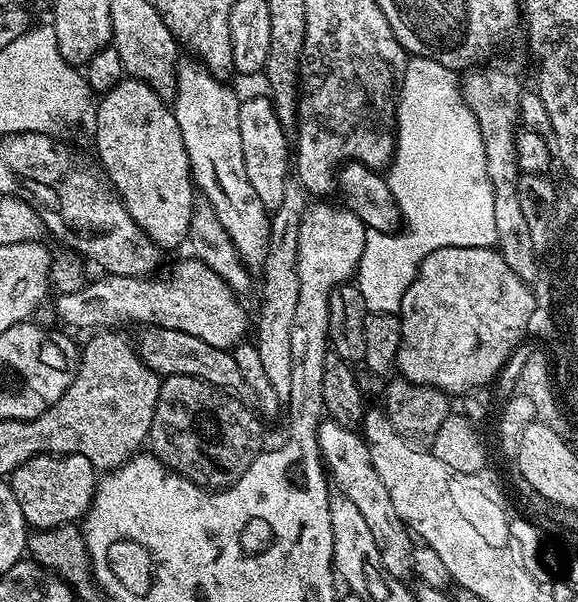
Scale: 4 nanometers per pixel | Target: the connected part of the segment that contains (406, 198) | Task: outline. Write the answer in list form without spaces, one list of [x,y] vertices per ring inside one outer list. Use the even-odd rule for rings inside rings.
[[[412,56],[405,67],[405,79],[399,89],[399,106],[395,109],[395,156],[391,158],[385,176],[389,191],[393,191],[393,199],[397,199],[399,216],[405,228],[394,233],[368,232],[365,249],[361,251],[359,260],[357,284],[361,291],[361,299],[365,299],[370,312],[398,314],[401,299],[405,299],[405,291],[409,291],[415,276],[419,274],[419,264],[425,259],[425,255],[441,247],[491,247],[495,245],[497,239],[497,226],[493,223],[493,187],[489,183],[489,171],[485,171],[485,143],[481,143],[481,127],[477,127],[473,111],[469,111],[469,107],[463,102],[460,78],[452,70],[446,69],[444,65],[428,57]]]

